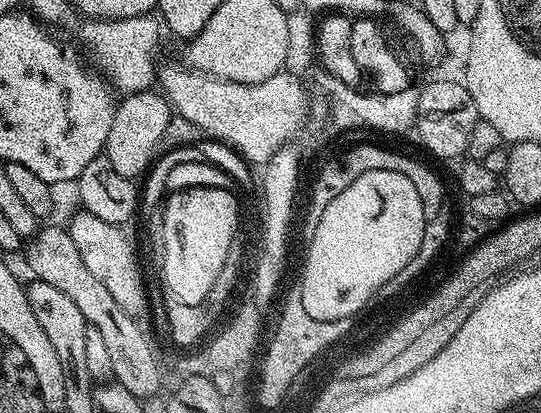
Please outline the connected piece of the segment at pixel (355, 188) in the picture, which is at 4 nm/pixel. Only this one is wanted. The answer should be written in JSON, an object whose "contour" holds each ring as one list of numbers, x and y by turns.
{"contour":[[385,171,357,176,345,192,329,200,311,242,306,243,301,281,307,310,315,318,343,318,343,314,359,310,383,278,395,278,417,256,427,221,408,176]]}

